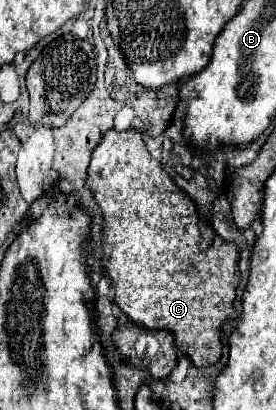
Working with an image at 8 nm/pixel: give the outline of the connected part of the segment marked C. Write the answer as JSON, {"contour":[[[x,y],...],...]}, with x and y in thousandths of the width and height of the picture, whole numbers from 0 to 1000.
{"contour":[[[500,315],[384,320],[377,344],[333,373],[319,412],[319,456],[377,520],[370,641],[420,710],[420,744],[486,788],[507,788],[536,802],[623,807],[638,822],[638,841],[667,866],[696,876],[710,895],[783,885],[804,861],[797,798],[819,778],[848,768],[841,739],[855,720],[855,695],[870,690],[870,617],[855,593],[797,583],[768,549],[717,524],[703,490],[659,461],[645,461],[630,437],[587,412],[587,402],[543,383]]]}

